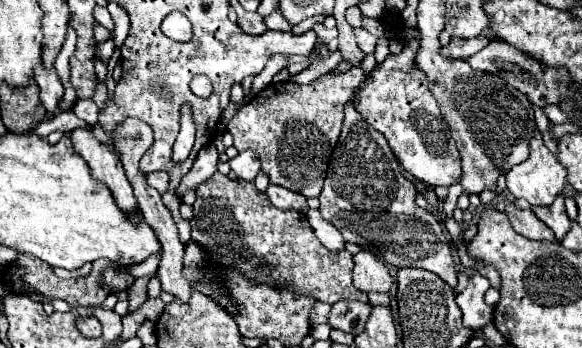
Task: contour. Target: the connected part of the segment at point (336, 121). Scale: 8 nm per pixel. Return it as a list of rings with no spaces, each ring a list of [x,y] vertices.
[[[351,68],[341,74],[321,76],[307,86],[295,82],[269,84],[229,122],[227,130],[233,134],[235,148],[239,152],[253,150],[273,184],[299,192],[305,198],[317,198],[323,188],[329,156],[341,134],[343,106],[353,98],[353,90],[363,78],[365,72],[361,68]]]

